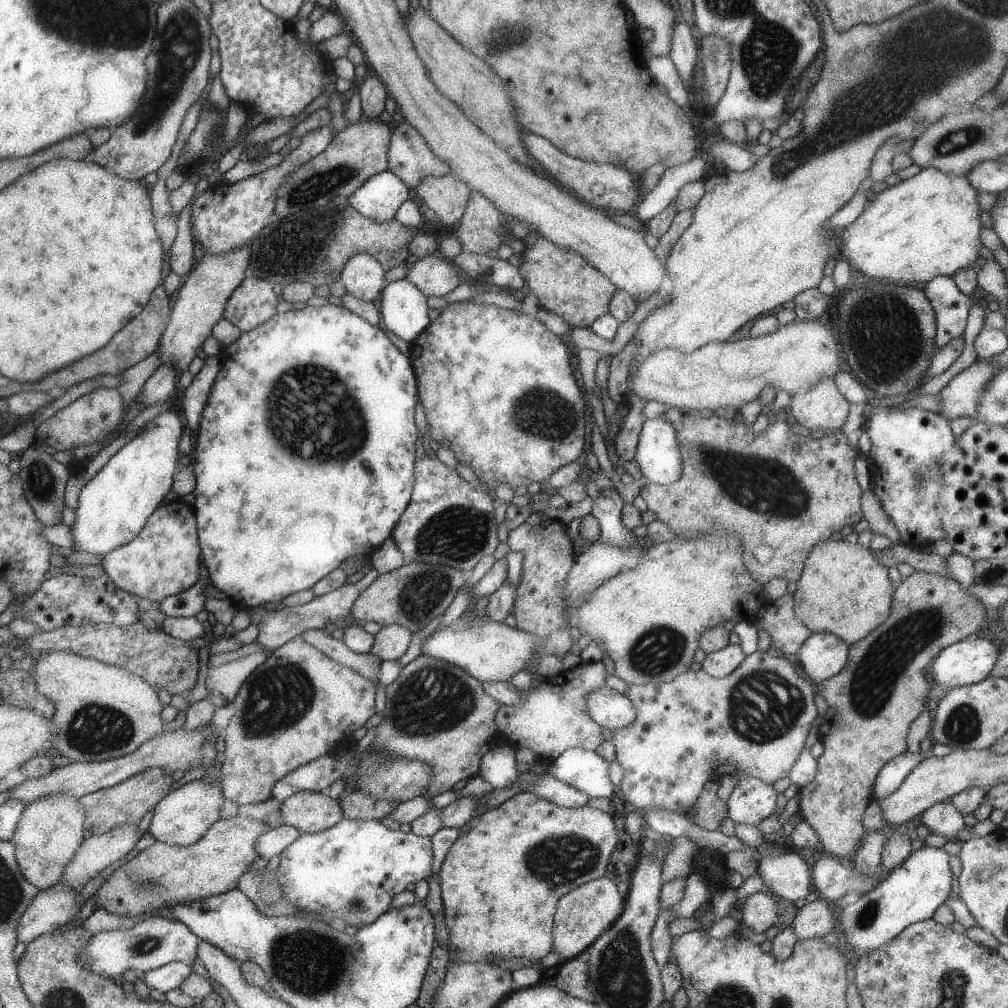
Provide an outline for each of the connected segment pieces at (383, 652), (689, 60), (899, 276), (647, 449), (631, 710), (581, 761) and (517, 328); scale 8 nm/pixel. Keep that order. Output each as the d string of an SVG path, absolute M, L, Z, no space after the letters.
M392 624L384 626L375 635L375 646L370 653L384 660L399 660L412 642L413 632L405 626Z
M678 20L674 34L672 34L672 50L670 50L669 57L678 69L684 86L693 80L692 74L694 74L694 68L698 62L696 43L696 38L692 38L690 26L686 22Z
M936 168L922 169L913 178L884 189L864 204L863 211L846 228L836 233L840 241L839 259L850 262L857 273L885 280L888 284L917 284L944 275L953 277L960 268L970 268L978 260L982 220L978 206L978 190L965 175L951 176Z
M659 417L646 419L636 444L634 460L643 479L657 485L674 484L683 473L683 455L676 426Z
M606 684L588 694L588 714L604 728L626 728L636 720L636 706L625 694Z
M570 747L550 763L548 772L582 790L590 799L608 798L617 789L610 780L608 766L608 760L596 751Z
M469 301L449 303L413 340L410 354L419 379L426 422L432 428L432 438L438 440L436 446L451 450L457 461L469 467L484 486L494 489L500 482L515 491L533 482L546 482L561 466L582 454L586 444L586 404L572 378L568 350L533 315Z

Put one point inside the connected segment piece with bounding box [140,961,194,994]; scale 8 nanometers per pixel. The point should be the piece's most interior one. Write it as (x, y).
(170, 976)

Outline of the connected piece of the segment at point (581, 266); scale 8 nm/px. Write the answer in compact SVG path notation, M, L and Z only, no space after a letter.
M538 236L534 246L530 246L523 254L520 274L528 282L532 294L538 298L540 308L558 314L570 328L590 327L600 316L610 313L612 296L616 294L617 286L603 271L592 266L587 258L580 256L580 252L556 246L548 238Z

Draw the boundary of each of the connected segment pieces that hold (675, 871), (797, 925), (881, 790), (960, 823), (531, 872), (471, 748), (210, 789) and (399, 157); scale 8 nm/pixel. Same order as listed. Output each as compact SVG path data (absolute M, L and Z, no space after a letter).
M686 836L674 838L674 848L666 855L662 864L660 878L664 883L677 878L687 878L691 873L692 855L697 851L697 845Z
M819 896L818 899L806 903L797 911L791 924L797 941L823 938L826 936L826 932L831 932L830 928L836 929L834 916L828 906L832 906L832 904Z
M906 751L900 754L883 766L882 772L876 778L875 789L873 790L876 802L884 800L886 796L890 796L898 786L904 782L904 779L928 754L921 752Z
M951 800L937 802L922 813L922 822L929 832L956 840L956 834L966 827L964 815L952 804Z
M530 791L518 793L512 798L507 799L497 808L490 809L480 815L471 825L468 832L456 839L452 848L446 854L445 860L440 870L440 884L443 896L443 905L445 912L445 922L449 929L449 946L452 949L448 951L450 961L447 966L453 963L454 958L460 962L484 962L490 964L491 958L530 958L532 961L540 960L552 950L552 926L554 926L554 915L557 909L557 902L572 890L603 877L608 868L610 855L614 852L618 844L616 836L616 824L612 822L610 813L600 812L600 809L590 807L587 804L580 807L558 806L554 802L548 802L544 798L536 796Z
M421 654L402 667L398 678L387 685L384 718L376 726L376 738L371 746L378 752L396 754L406 760L420 760L422 764L430 766L432 782L428 784L428 790L424 790L427 799L452 789L459 780L473 782L479 775L484 754L500 741L500 732L494 718L501 704L484 692L482 683L459 666Z
M206 778L196 779L173 789L155 806L148 831L158 843L172 844L172 846L195 844L221 818L218 808L222 796L220 782L210 784Z
M408 121L396 126L391 152L387 154L388 171L396 174L414 192L425 176L450 174L450 166L440 160L424 137Z

